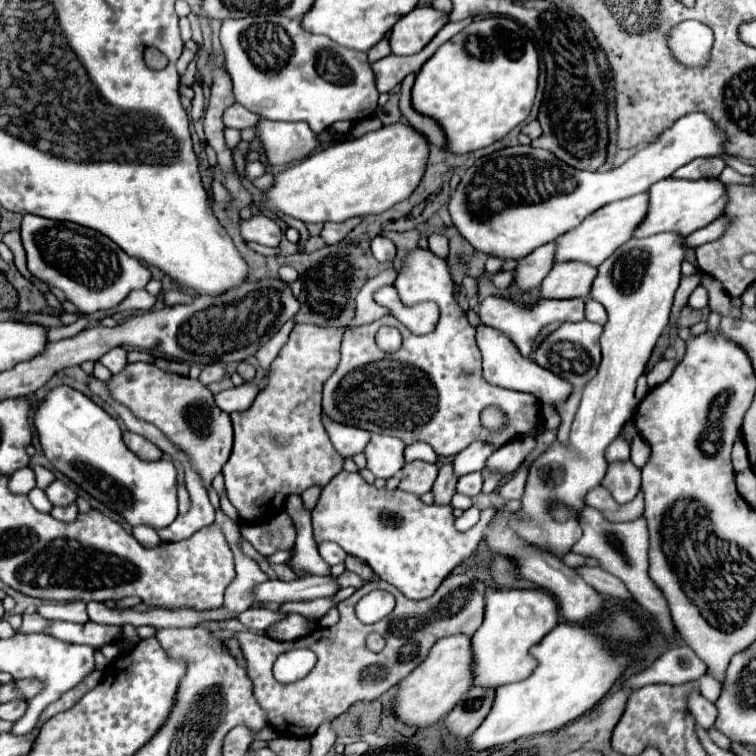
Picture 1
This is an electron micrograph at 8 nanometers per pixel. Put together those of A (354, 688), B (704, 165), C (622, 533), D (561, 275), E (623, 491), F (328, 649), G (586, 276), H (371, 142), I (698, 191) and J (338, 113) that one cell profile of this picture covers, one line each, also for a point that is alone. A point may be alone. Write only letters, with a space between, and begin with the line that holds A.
A F
B
C
D G
E
H
I
J

